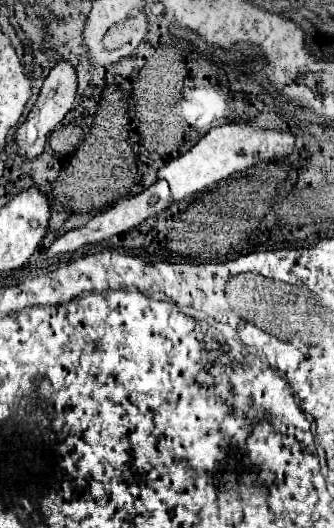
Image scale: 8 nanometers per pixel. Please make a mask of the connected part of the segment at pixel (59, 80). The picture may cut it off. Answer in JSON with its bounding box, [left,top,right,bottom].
[16,62,78,158]

